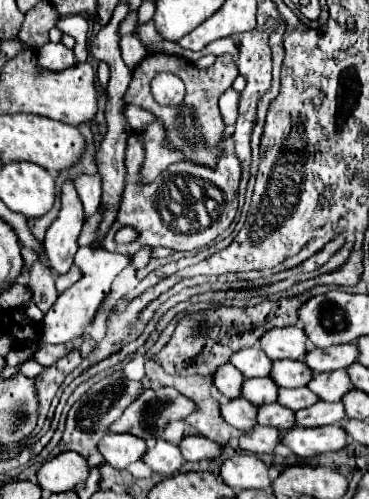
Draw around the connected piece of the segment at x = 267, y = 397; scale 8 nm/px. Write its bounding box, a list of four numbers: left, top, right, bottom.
[242,376,278,406]

